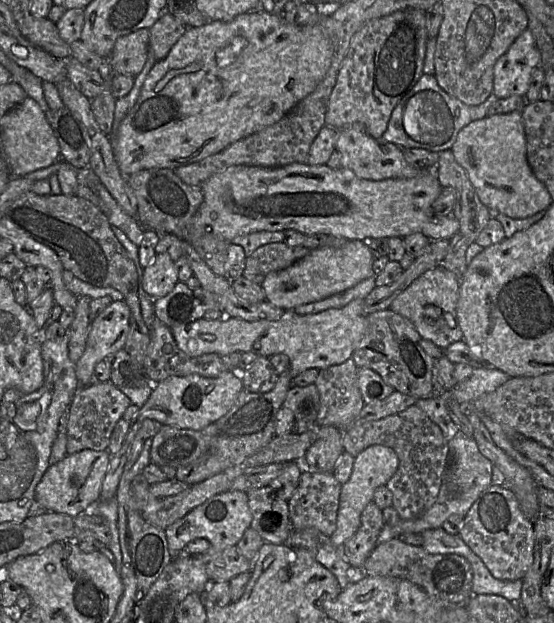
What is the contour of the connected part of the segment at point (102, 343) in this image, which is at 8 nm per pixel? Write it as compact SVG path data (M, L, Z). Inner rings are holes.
M122 300L113 301L92 321L84 353L75 364L79 388L93 382L94 370L99 362L124 349L129 317L129 307Z

